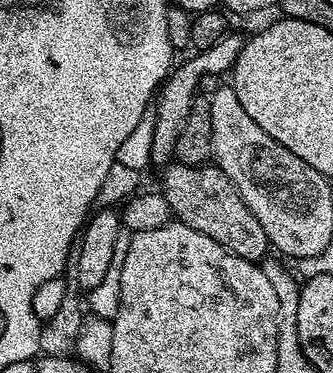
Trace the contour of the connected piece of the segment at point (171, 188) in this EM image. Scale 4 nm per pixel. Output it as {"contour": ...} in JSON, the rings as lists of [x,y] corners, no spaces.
{"contour":[[[174,161],[165,170],[167,171],[162,175],[160,190],[168,201],[171,216],[177,222],[196,229],[196,233],[204,233],[204,237],[212,237],[212,241],[216,241],[224,249],[228,249],[236,257],[246,259],[249,263],[261,264],[267,258],[267,256],[265,257],[266,251],[271,250],[271,245],[264,233],[264,225],[260,225],[260,221],[256,221],[252,209],[248,209],[248,205],[244,205],[238,188],[217,165],[197,167]]]}

